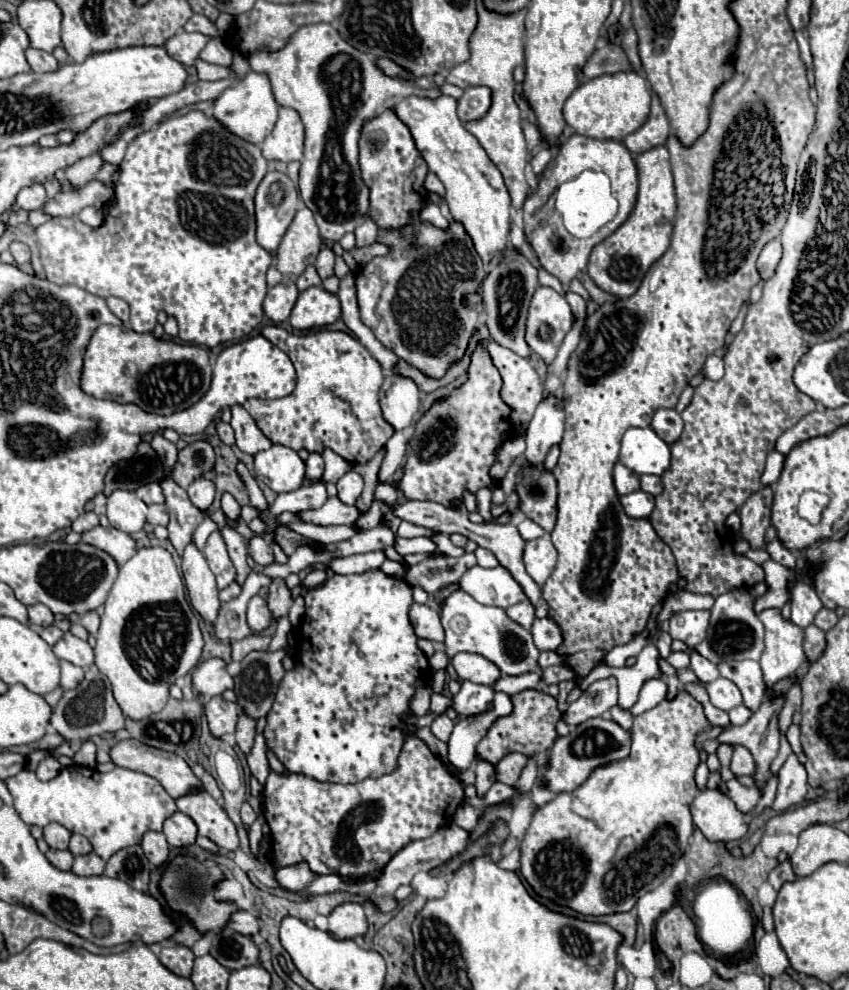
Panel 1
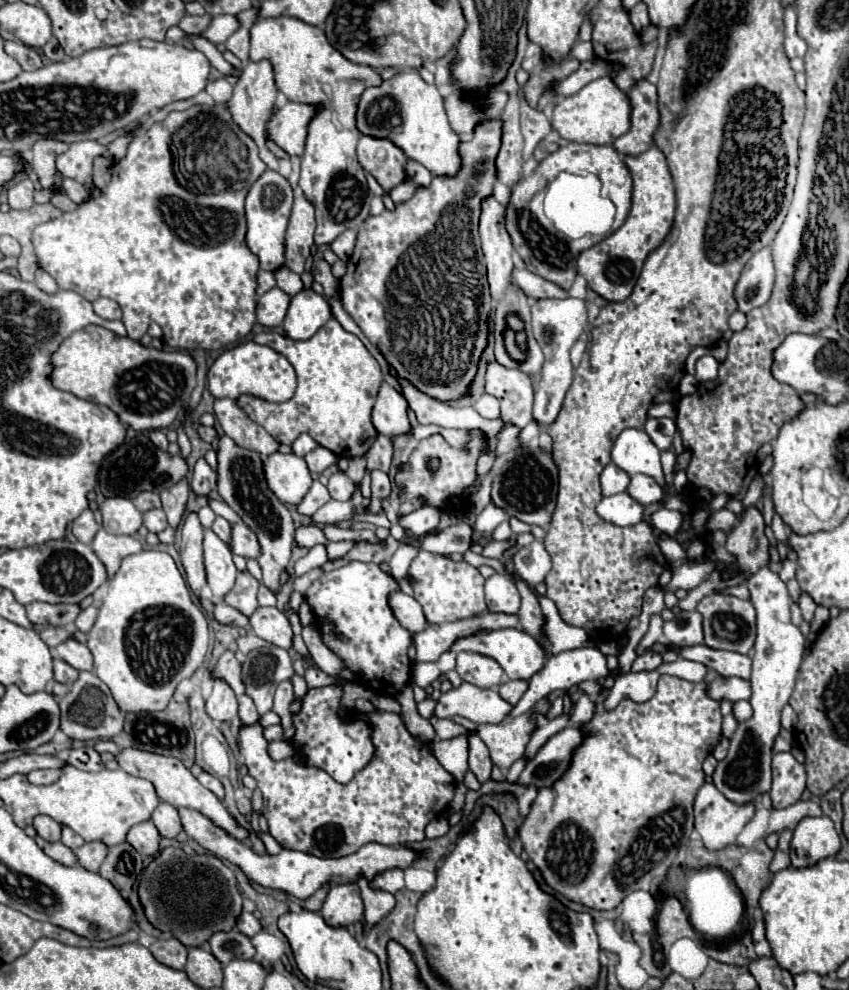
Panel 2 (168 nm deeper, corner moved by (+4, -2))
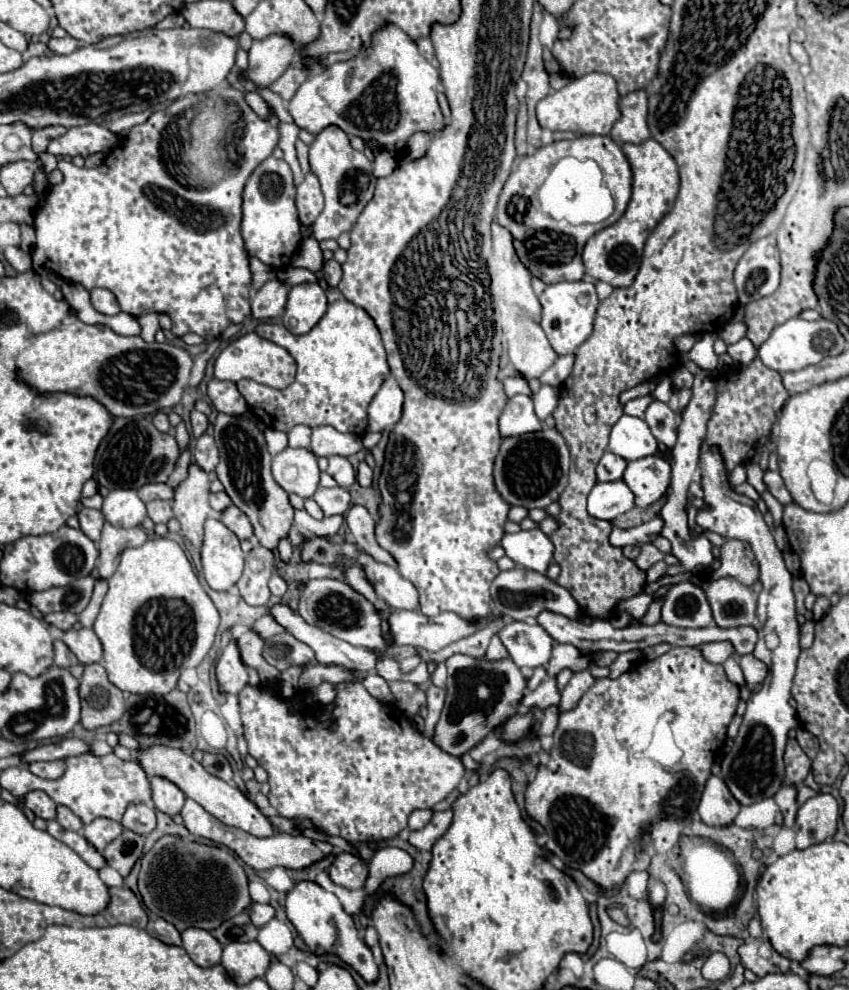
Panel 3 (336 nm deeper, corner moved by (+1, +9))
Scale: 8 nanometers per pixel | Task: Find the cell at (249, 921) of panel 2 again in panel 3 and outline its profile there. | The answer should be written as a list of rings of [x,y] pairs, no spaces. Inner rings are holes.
[[[251,903],[249,907],[249,917],[255,927],[263,927],[267,921],[275,917],[275,909],[271,905],[261,905],[261,903]]]

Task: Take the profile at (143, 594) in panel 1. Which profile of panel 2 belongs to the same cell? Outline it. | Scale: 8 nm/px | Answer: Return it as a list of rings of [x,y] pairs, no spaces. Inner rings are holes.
[[[142,550],[126,556],[120,570],[108,580],[108,594],[102,600],[94,628],[88,632],[86,646],[94,656],[96,676],[110,688],[122,712],[164,710],[180,680],[190,678],[204,662],[208,652],[208,620],[194,604],[190,588],[168,552]]]

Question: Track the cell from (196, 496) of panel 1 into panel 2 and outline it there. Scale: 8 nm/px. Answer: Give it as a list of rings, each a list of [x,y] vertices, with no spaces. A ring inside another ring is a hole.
[[[200,458],[194,464],[190,486],[196,494],[202,494],[202,496],[208,496],[212,490],[216,490],[216,472],[208,466],[208,462],[204,458]]]

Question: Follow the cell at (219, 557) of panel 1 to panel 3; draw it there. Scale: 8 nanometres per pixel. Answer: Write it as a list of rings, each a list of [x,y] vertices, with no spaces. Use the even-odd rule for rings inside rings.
[[[219,517],[205,521],[205,541],[201,547],[203,577],[215,591],[233,587],[243,571],[243,551],[237,535],[223,525]]]

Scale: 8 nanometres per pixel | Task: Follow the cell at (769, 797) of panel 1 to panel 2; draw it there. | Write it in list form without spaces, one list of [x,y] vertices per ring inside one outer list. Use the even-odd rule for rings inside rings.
[[[704,784],[694,802],[696,830],[710,850],[720,850],[736,842],[746,822],[754,816],[754,806],[734,806],[726,802],[714,784]]]

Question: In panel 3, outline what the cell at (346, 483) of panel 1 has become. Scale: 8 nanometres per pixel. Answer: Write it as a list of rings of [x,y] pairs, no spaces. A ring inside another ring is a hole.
[[[333,455],[329,457],[329,467],[327,467],[327,473],[337,481],[339,487],[347,489],[355,483],[355,469],[351,467],[351,463],[347,461],[347,457],[339,457],[339,455]]]

